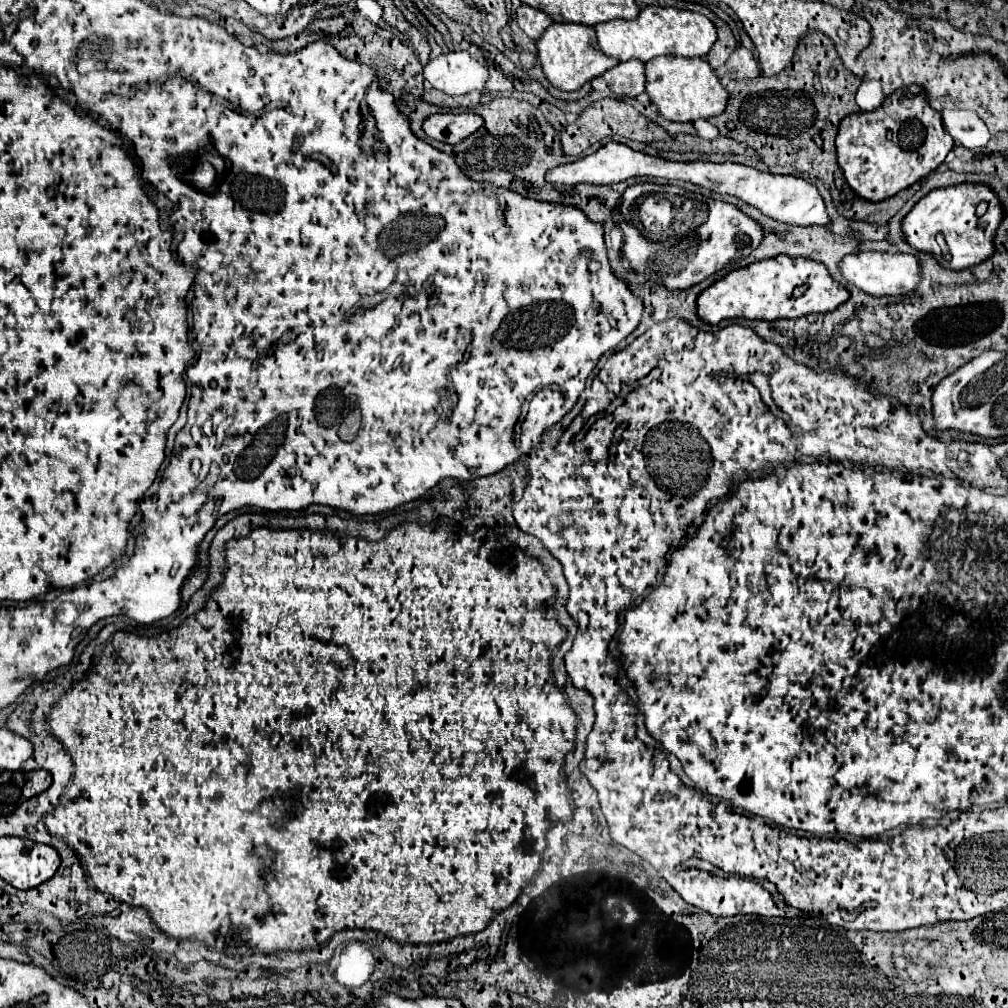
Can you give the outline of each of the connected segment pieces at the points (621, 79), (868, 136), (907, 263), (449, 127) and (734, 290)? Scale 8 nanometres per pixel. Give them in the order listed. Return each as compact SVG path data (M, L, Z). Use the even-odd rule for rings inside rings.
M639 60L619 62L615 68L607 70L603 78L609 90L621 98L635 98L645 90L645 68Z
M919 86L897 90L875 112L857 112L843 118L837 132L837 162L851 190L871 202L881 202L919 182L939 164L953 148L951 136L943 130L937 110L927 106ZM891 130L891 138L887 138Z
M853 252L839 262L843 278L857 286L861 292L881 296L901 296L919 284L919 264L913 254L887 254L887 252Z
M433 114L423 122L423 130L433 140L457 144L473 134L481 124L483 118L477 114Z
M775 256L769 260L755 262L747 268L731 270L727 276L715 280L697 298L697 316L705 324L719 324L729 318L747 320L779 320L779 318L801 318L813 312L831 312L849 298L849 292L839 286L827 272L827 268L809 258ZM805 284L807 290L799 298L791 298L797 286Z

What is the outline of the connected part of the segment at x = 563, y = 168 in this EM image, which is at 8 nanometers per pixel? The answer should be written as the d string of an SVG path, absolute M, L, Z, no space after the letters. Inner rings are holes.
M609 142L595 154L589 154L571 164L561 164L561 166L551 168L545 174L545 180L551 184L615 184L615 182L621 182L621 180L627 180L633 176L649 176L653 172L653 166L657 170L655 162L667 162L667 160L651 158L649 154L631 150L627 144L621 144L621 142Z

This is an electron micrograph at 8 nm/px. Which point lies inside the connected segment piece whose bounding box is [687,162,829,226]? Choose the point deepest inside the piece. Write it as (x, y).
(787, 199)

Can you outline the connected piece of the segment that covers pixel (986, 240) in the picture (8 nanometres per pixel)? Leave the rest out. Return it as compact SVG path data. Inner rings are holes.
M959 184L959 186L933 190L925 198L921 198L909 210L909 214L901 220L901 230L903 230L905 242L911 248L915 248L919 252L929 252L933 256L939 256L935 234L941 232L945 236L945 244L947 244L947 250L951 256L947 270L963 270L963 268L975 266L975 264L983 262L983 258L991 256L991 238L993 238L1001 218L1003 218L1003 210L1001 210L995 194L991 194L991 188L981 186L981 184ZM981 200L985 200L989 204L989 208L983 216L977 216L975 208Z

